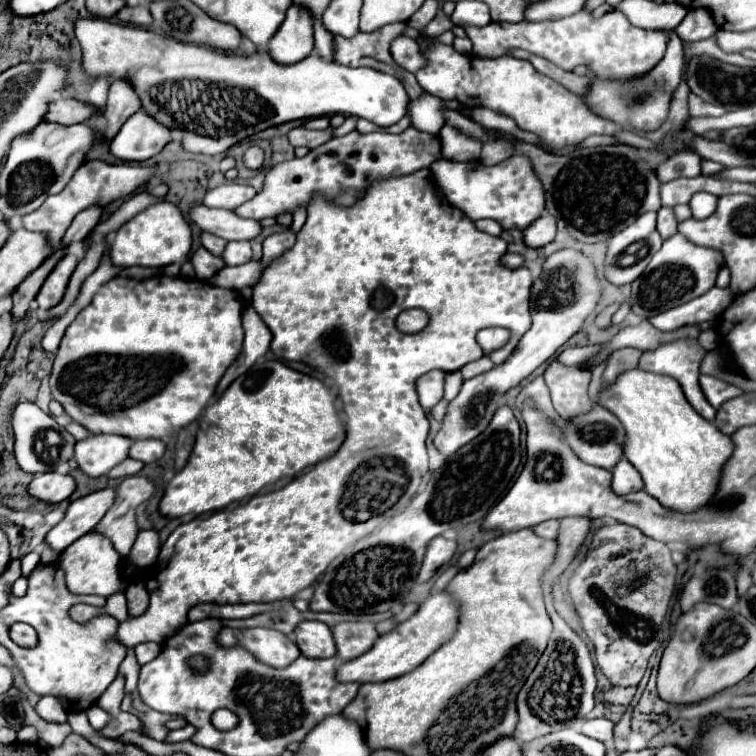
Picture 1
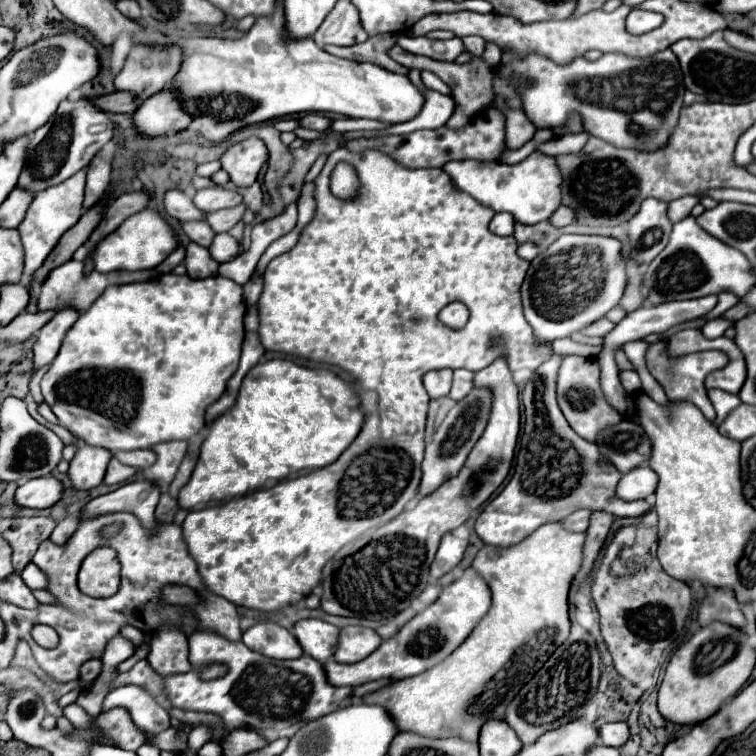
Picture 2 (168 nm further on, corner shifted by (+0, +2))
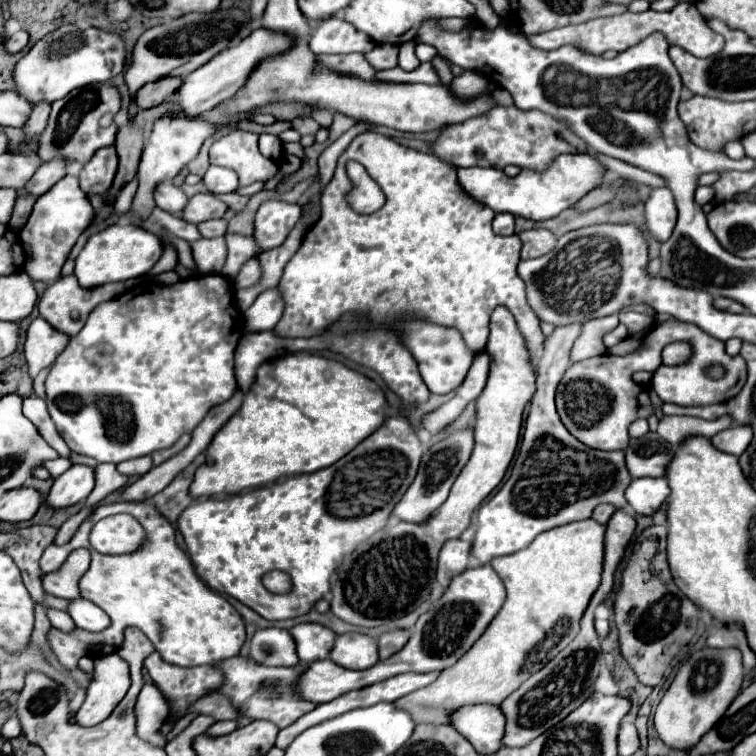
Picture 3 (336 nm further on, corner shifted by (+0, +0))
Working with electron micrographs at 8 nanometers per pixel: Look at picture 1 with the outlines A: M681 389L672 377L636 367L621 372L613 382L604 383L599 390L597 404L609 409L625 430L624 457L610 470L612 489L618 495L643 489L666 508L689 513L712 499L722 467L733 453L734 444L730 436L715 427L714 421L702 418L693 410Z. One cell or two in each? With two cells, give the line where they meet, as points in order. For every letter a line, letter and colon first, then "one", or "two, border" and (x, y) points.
A: two, border (624, 456), (640, 475), (642, 488)

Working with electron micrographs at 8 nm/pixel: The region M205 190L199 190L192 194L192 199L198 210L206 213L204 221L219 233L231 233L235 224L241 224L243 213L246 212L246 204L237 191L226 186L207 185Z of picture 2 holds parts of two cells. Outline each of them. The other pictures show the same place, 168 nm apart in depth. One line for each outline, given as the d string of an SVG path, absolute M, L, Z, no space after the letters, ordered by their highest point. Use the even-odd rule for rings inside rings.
M207 185L205 190L199 190L197 194L192 194L192 199L198 210L206 214L217 212L217 210L233 208L242 203L243 198L237 191L226 186Z
M241 203L239 206L233 208L210 212L210 214L206 214L204 221L207 221L207 224L211 226L216 234L225 232L231 233L233 232L231 228L233 228L235 224L238 224L238 226L241 224L241 219L246 209L246 204Z

